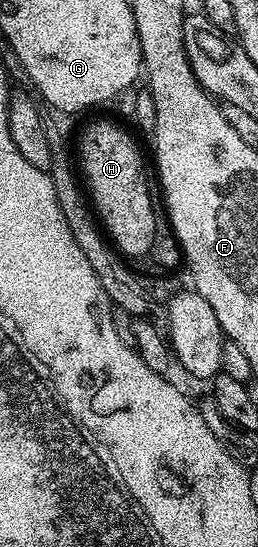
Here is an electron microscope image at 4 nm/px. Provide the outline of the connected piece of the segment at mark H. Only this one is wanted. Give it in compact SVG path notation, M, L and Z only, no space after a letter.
M94 121L83 129L81 126L80 135L81 131L82 138L79 136L76 141L76 161L84 178L93 212L105 236L113 242L119 254L127 258L145 258L156 235L156 201L155 198L150 198L146 165L142 162L142 153L138 150L137 143L114 121Z

